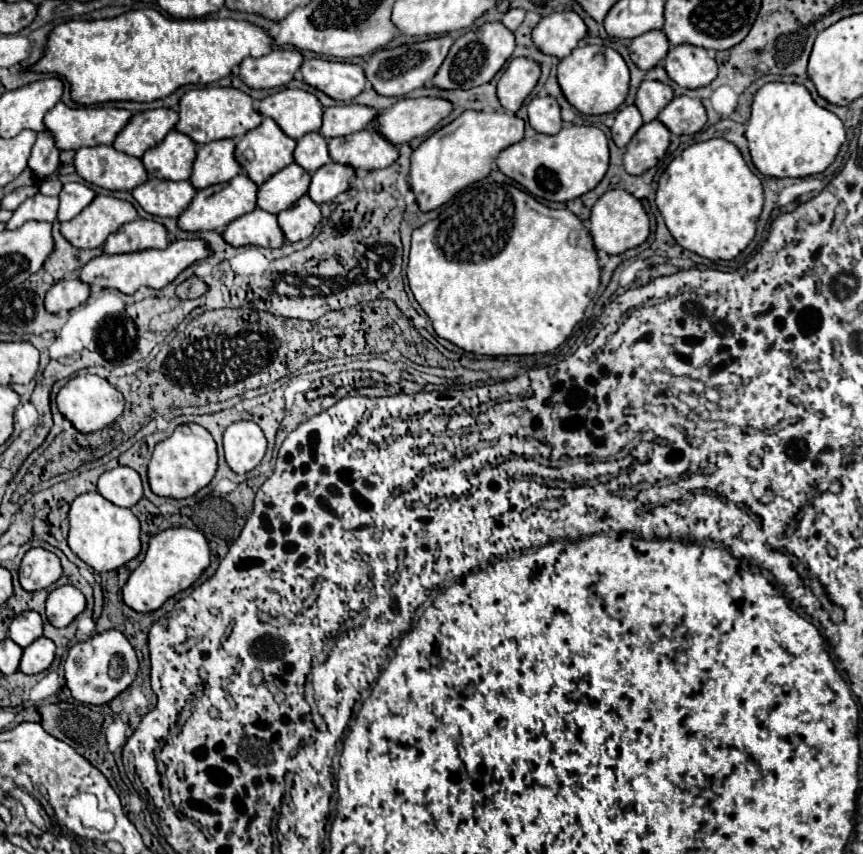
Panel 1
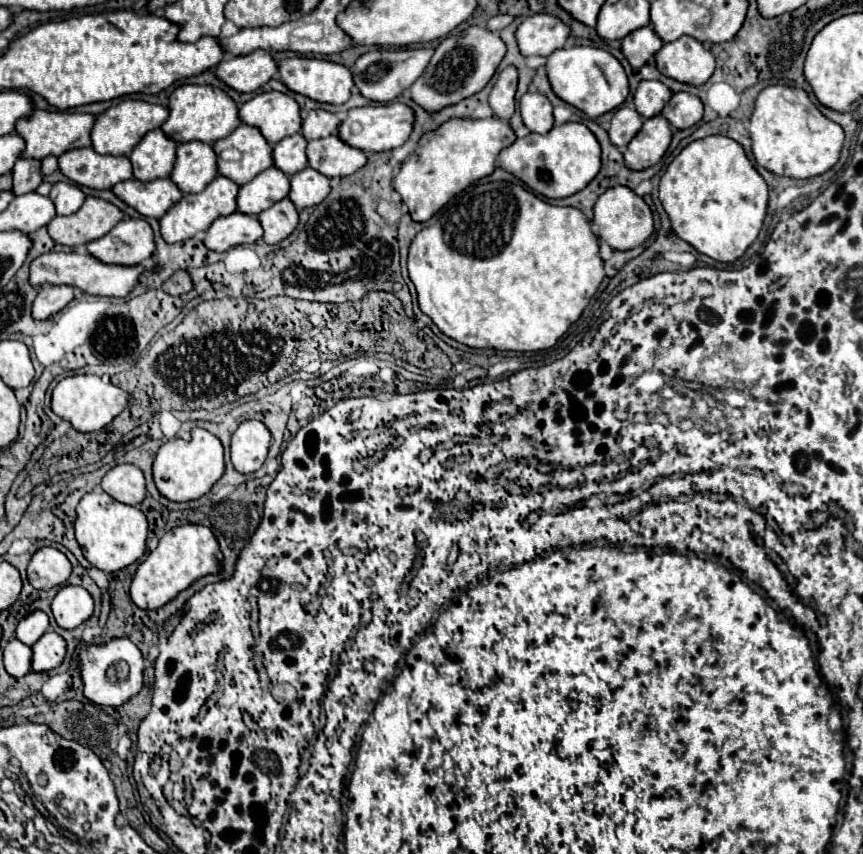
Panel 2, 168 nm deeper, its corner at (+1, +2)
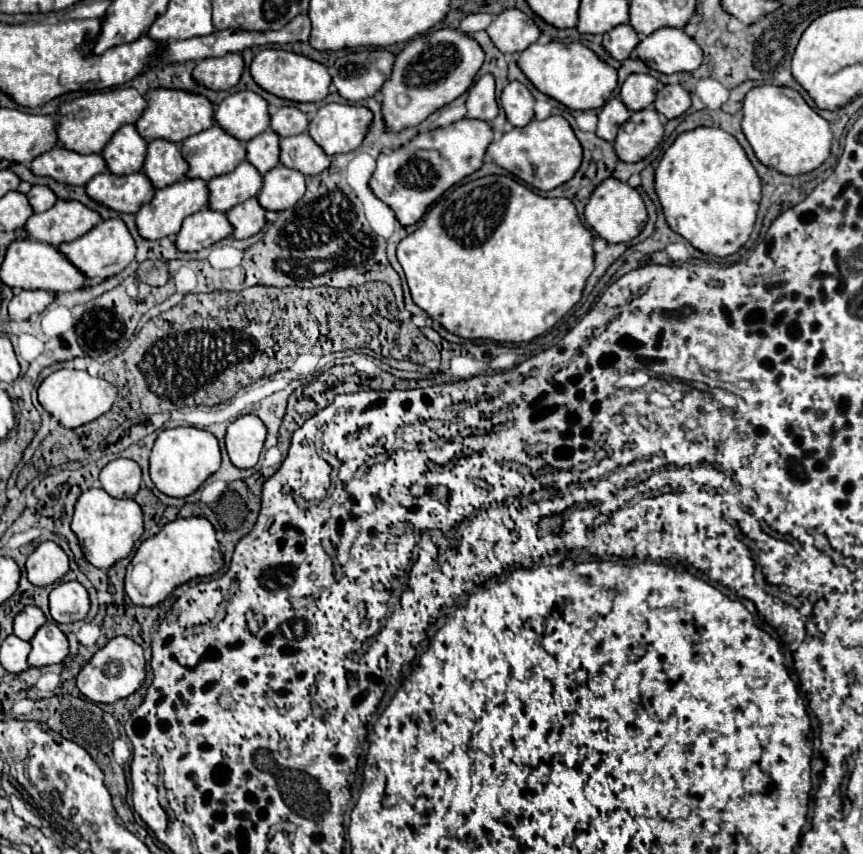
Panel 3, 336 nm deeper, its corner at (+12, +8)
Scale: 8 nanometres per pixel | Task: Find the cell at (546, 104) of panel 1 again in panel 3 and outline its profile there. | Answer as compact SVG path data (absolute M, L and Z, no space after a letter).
M508 82L500 94L500 104L512 126L522 128L534 118L534 98L520 82Z

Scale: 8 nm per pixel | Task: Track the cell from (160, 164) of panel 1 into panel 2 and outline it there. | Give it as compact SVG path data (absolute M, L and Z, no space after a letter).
M161 128L147 132L129 156L133 164L133 176L141 182L169 178L171 166L175 166L175 150L177 142Z

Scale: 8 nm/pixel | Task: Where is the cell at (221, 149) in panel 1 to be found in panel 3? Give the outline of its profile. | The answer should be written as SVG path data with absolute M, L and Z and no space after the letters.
M150 140L142 172L154 188L166 188L186 176L188 164L180 154L180 146L168 140Z

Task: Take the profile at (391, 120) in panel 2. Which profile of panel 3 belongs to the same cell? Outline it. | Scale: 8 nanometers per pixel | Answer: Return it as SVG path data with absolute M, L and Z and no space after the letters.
M326 104L318 108L314 118L310 118L308 134L326 156L346 154L362 144L370 120L372 112L368 108Z

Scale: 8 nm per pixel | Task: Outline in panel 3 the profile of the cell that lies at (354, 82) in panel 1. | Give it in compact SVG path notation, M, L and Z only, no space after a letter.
M280 48L260 50L250 64L250 74L262 90L266 90L278 98L292 100L292 102L322 102L328 96L330 84L332 84L332 78L328 74L326 66L322 66L306 56L286 52Z

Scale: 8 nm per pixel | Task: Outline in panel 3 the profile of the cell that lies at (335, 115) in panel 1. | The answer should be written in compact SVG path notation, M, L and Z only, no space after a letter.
M282 106L282 108L272 112L270 128L278 136L302 134L308 128L308 116L304 112L300 112L296 106Z

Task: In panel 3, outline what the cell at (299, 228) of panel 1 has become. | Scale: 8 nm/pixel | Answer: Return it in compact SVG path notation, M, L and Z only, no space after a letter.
M248 198L246 202L232 206L226 212L226 218L232 226L232 236L234 238L250 238L256 232L260 232L260 228L266 224L264 220L266 210L260 208L260 204L256 204L256 198Z

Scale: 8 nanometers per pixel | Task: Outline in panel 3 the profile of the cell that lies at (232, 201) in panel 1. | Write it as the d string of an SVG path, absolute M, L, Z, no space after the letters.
M184 178L176 184L170 184L166 188L160 188L154 192L154 198L140 206L136 212L136 226L144 240L160 240L166 236L174 236L180 230L180 224L186 216L200 212L202 206L208 204L208 188L204 180L190 180Z

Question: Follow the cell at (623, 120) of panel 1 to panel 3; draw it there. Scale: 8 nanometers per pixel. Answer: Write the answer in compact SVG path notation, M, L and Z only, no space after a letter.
M612 98L608 100L600 114L598 114L598 130L596 134L608 142L612 142L616 138L618 128L630 118L630 110L624 106L624 102L620 98Z

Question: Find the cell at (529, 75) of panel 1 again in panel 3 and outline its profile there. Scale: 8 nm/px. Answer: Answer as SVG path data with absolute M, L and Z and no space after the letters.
M480 76L476 84L468 90L466 100L466 118L478 118L484 122L492 122L498 116L498 104L494 94L494 80L492 76Z

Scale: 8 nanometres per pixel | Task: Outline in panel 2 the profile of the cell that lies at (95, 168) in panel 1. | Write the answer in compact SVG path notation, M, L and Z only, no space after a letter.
M75 148L59 156L59 170L73 182L97 190L113 188L133 178L133 166L127 156L97 154L93 148Z

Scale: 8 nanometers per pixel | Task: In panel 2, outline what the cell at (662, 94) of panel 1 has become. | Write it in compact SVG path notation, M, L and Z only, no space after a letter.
M643 80L637 86L637 92L635 92L633 102L635 102L637 112L643 118L653 118L671 100L671 94L673 92L663 82L659 82L659 80Z

